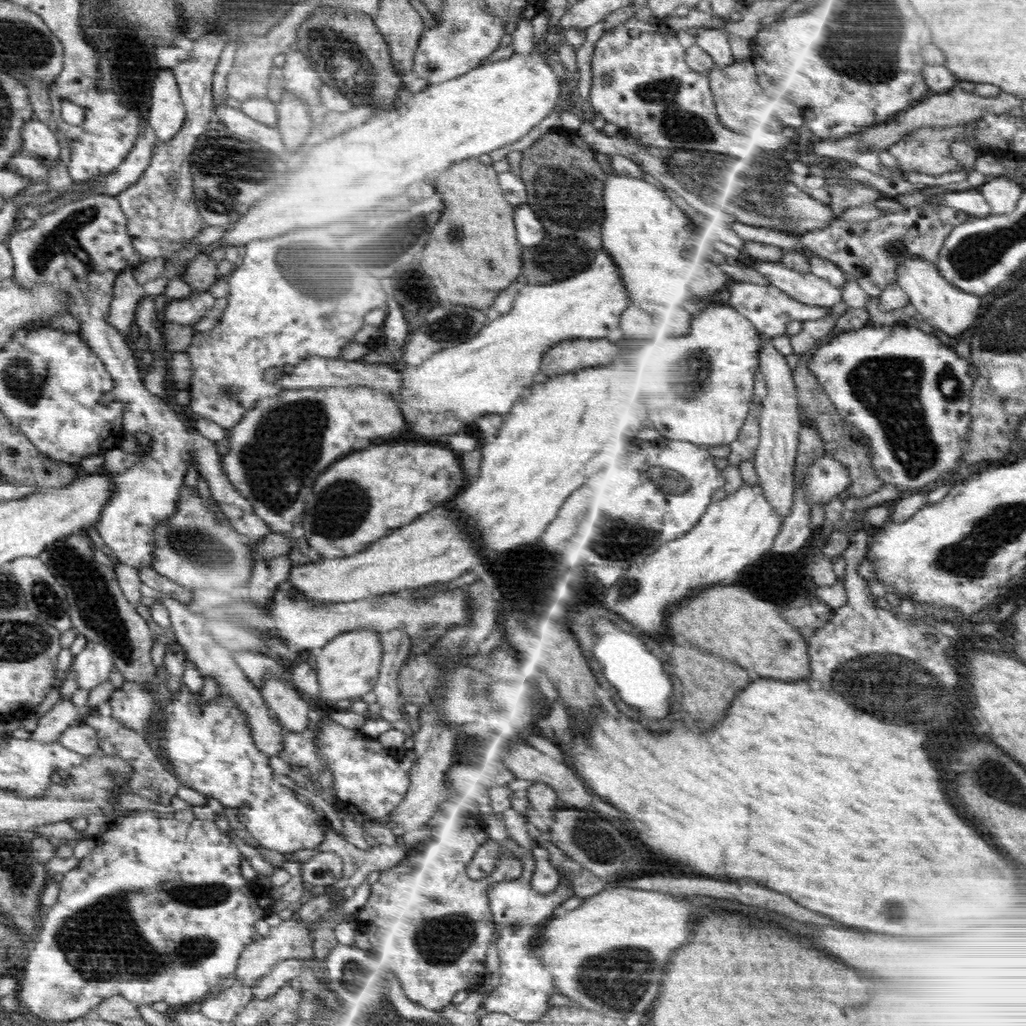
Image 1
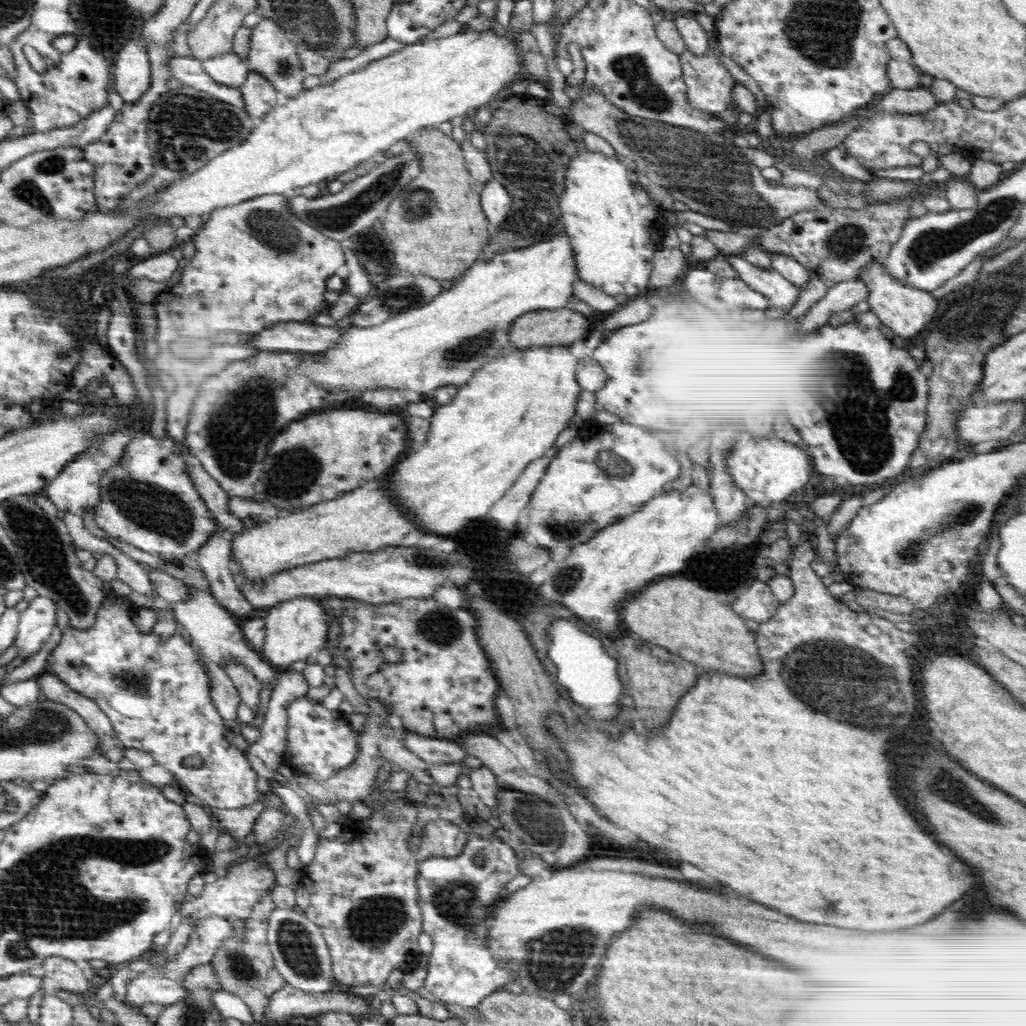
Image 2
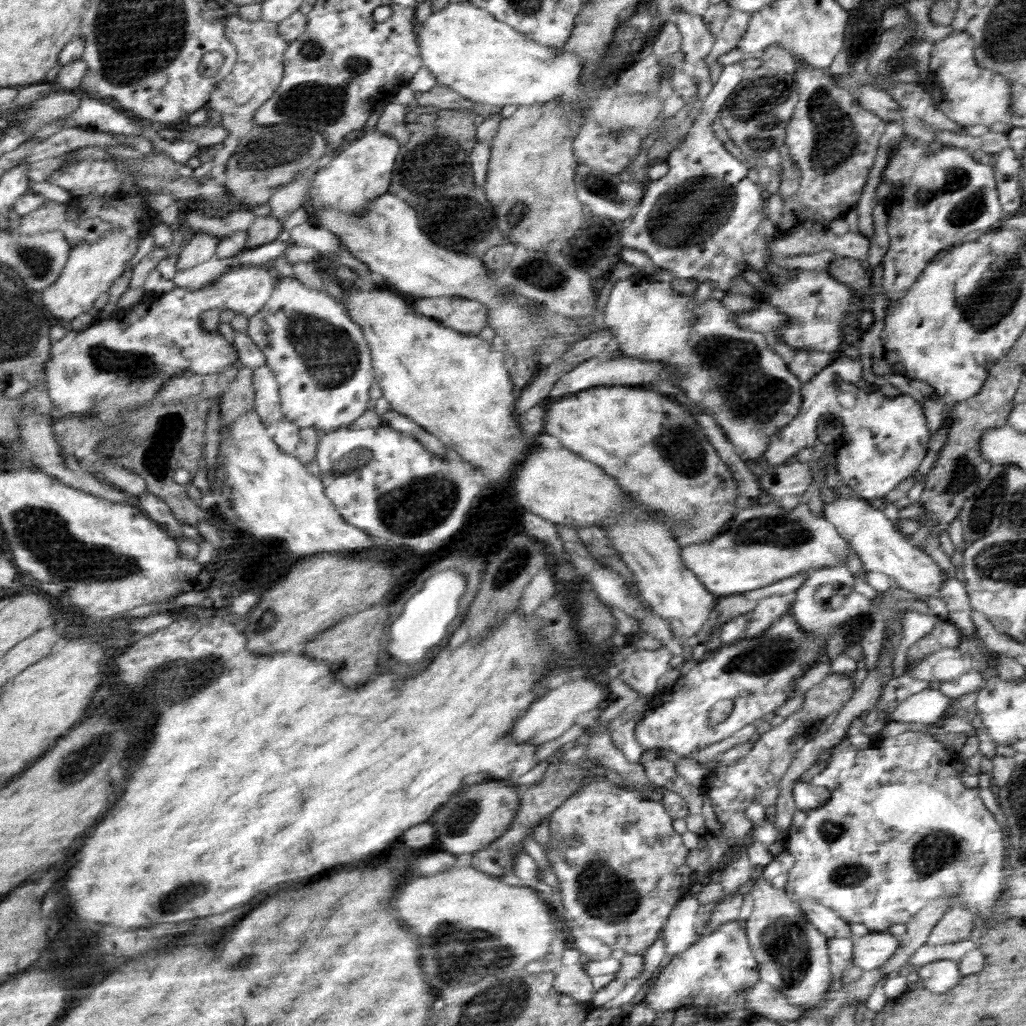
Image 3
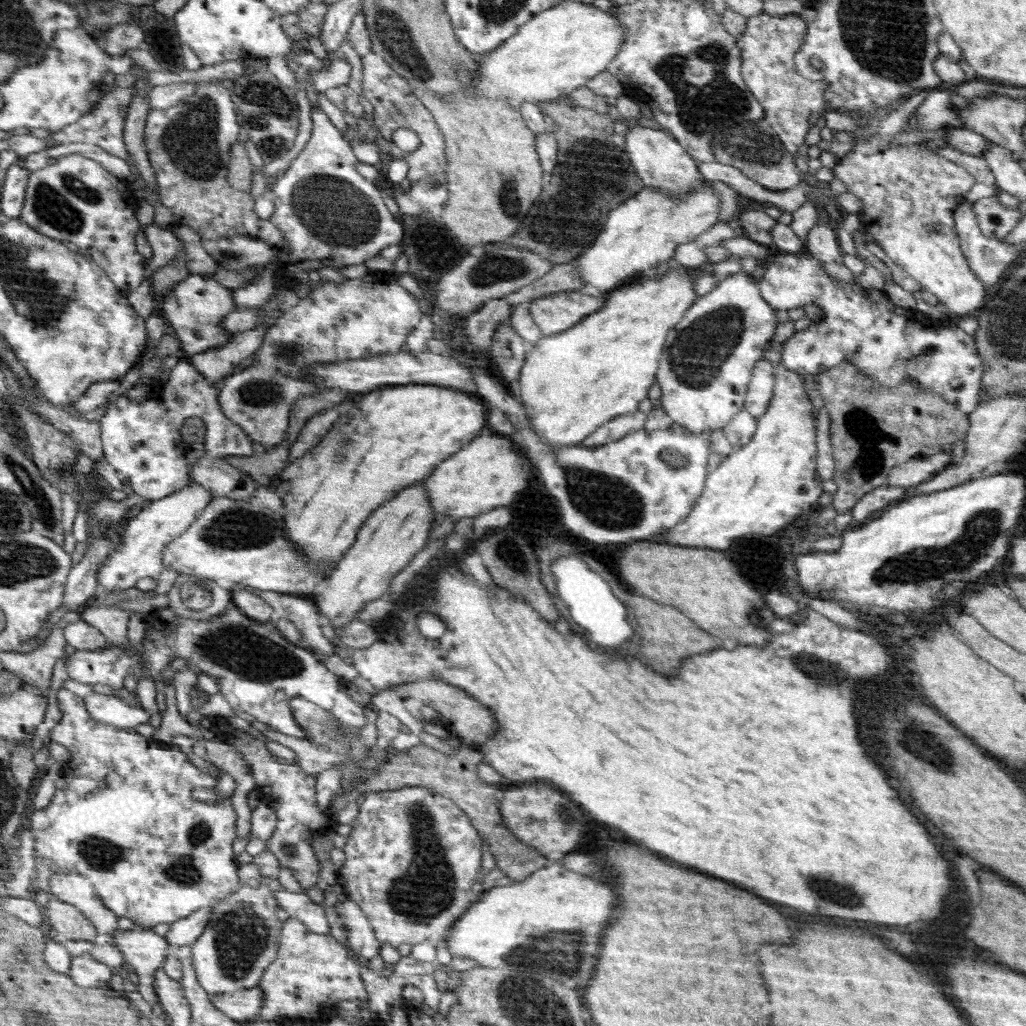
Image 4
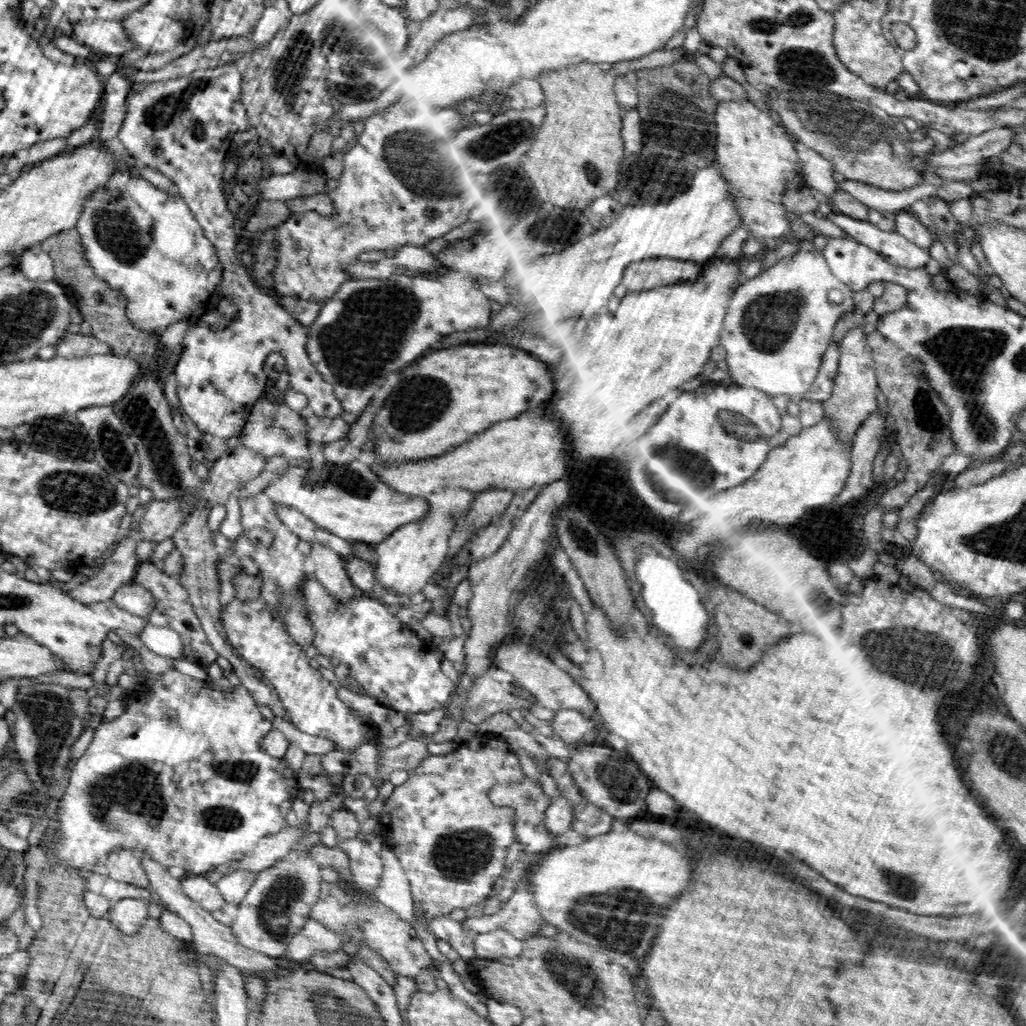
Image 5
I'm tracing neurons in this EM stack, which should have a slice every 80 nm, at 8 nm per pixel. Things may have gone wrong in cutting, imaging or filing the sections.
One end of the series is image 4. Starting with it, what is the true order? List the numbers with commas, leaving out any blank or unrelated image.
4, 3, 5, 1, 2

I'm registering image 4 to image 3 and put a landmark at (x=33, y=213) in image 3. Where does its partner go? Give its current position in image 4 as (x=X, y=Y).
(x=992, y=213)

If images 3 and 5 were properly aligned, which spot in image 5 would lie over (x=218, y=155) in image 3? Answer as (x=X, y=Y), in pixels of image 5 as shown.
(x=893, y=127)

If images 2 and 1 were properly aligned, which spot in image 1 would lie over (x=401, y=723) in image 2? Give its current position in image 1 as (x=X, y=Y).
(x=454, y=758)

